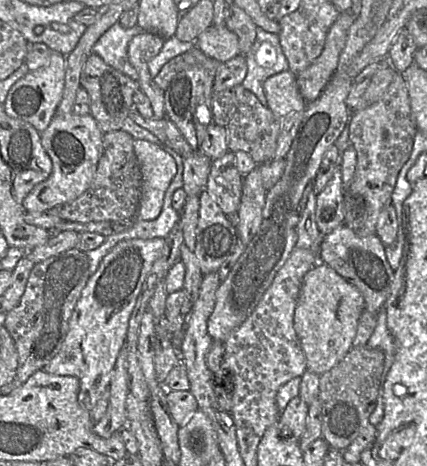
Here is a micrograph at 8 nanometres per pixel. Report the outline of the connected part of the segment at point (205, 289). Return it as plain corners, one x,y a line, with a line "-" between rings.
216,273
206,274
203,277
198,297
187,316
183,338
178,348
179,357
184,365
193,365
195,356
204,354
207,356
212,343
207,324
214,309
216,291
220,283

